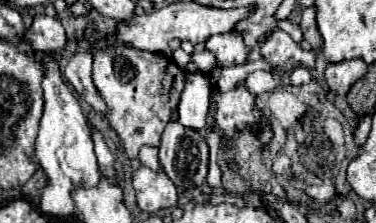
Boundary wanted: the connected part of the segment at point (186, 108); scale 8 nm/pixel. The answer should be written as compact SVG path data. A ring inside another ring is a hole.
M188 62L184 70L188 72L188 82L178 106L178 122L184 128L200 132L206 128L206 116L210 106L210 80L206 74L196 70L192 62Z

